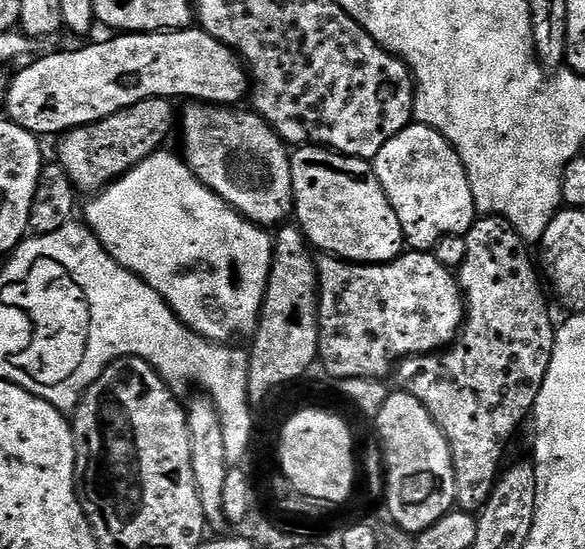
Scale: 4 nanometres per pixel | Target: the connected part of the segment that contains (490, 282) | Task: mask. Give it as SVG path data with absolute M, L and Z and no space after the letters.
M492 216L478 217L468 234L464 235L464 240L467 256L455 277L465 296L465 325L452 346L446 346L440 352L401 359L395 367L395 378L397 374L397 382L401 385L398 387L404 393L415 396L415 400L431 412L451 448L456 509L460 513L477 516L487 504L503 469L505 445L533 413L539 388L543 388L543 380L551 364L557 326L549 315L549 306L545 303L545 294L537 279L538 267L533 258L529 259L530 247L507 220Z

